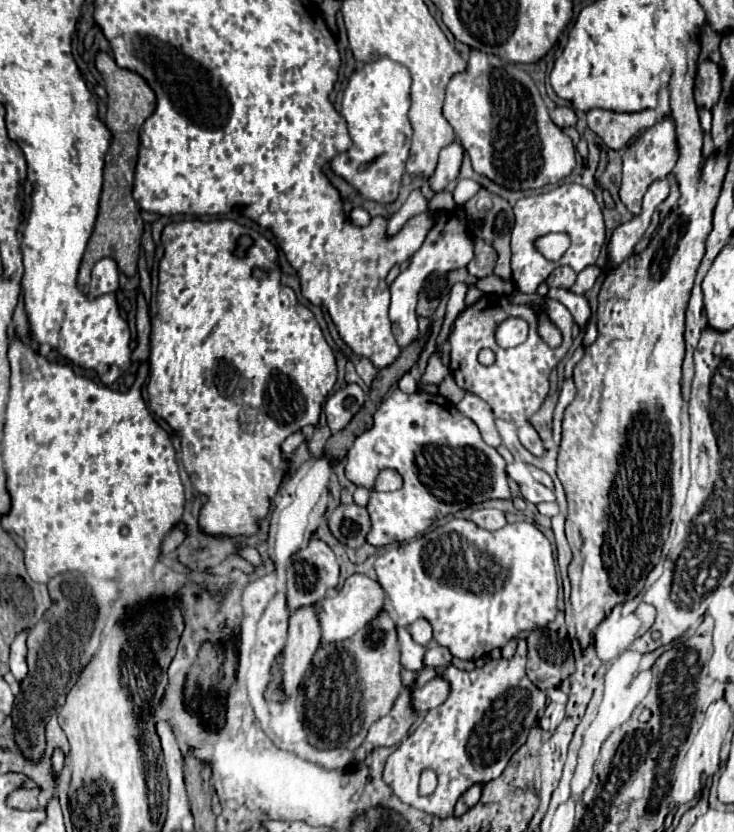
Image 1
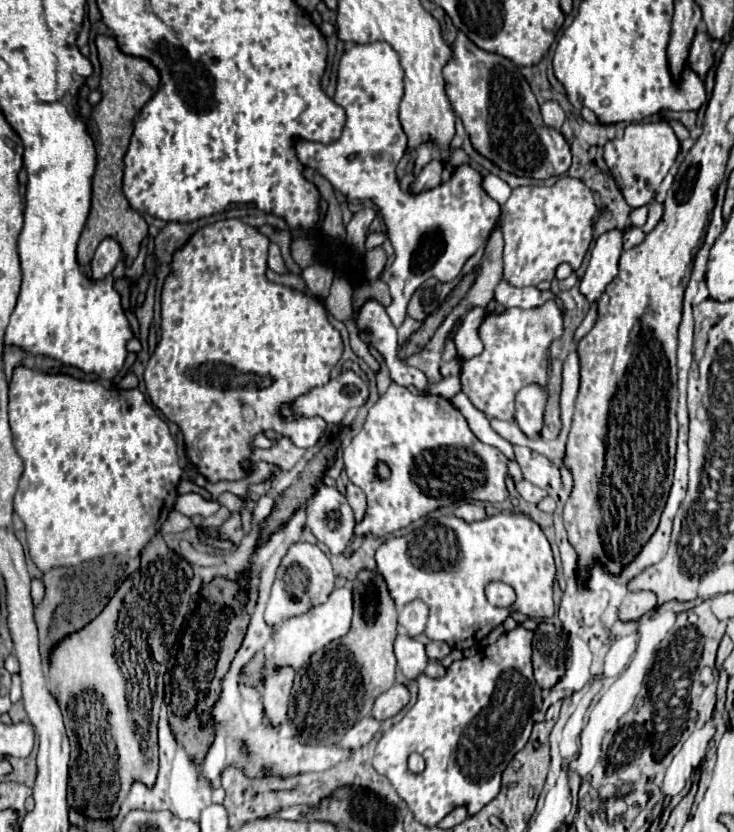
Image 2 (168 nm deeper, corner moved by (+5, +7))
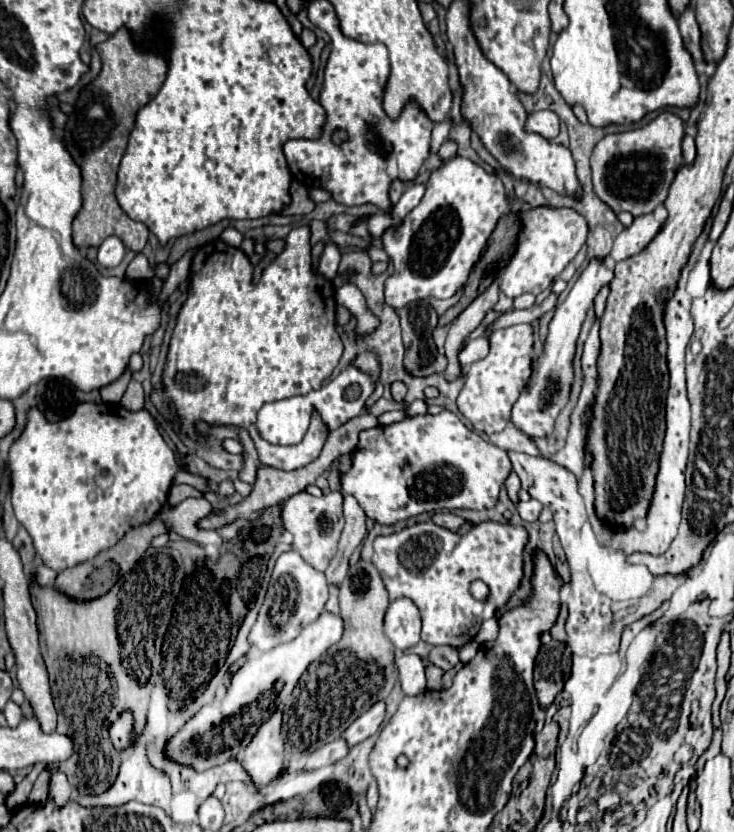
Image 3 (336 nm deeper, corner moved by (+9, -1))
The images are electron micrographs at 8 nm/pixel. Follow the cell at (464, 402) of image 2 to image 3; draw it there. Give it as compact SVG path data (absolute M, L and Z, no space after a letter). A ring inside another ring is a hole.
M511 472L511 474L509 474L509 478L507 478L507 482L505 482L505 488L507 488L507 492L509 492L511 502L513 502L513 504L517 504L517 502L519 502L517 492L521 490L521 486L519 486L519 478L517 478L517 474L515 474L515 472Z

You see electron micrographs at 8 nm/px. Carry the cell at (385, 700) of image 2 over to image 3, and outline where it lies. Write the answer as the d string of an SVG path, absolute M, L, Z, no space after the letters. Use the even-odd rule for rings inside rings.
M377 702L365 714L355 718L341 738L347 742L347 746L355 746L365 738L373 736L379 730L383 718L385 718L385 702Z

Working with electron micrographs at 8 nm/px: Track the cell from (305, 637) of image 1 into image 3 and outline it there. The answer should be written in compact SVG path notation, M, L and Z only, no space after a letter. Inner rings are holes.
M273 712L273 716L259 728L259 732L247 746L241 760L255 790L267 786L273 778L279 776L279 772L285 768L283 766L281 712Z

